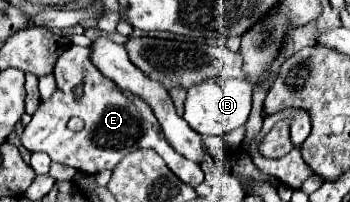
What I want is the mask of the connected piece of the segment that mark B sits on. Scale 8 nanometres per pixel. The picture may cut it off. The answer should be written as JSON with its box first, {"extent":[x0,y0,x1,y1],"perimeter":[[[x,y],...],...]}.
{"extent":[184,80,252,136],"perimeter":[[[204,80],[188,90],[184,102],[184,120],[200,136],[224,136],[230,130],[244,126],[252,108],[252,84],[248,80]]]}

